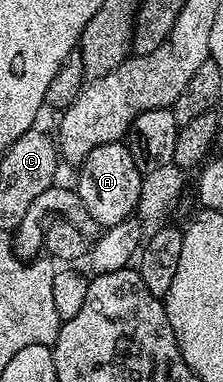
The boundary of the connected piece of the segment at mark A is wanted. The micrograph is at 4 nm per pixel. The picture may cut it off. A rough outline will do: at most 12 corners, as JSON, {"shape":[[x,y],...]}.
{"shape":[[122,141],[92,147],[76,188],[98,225],[137,210],[143,173]]}

